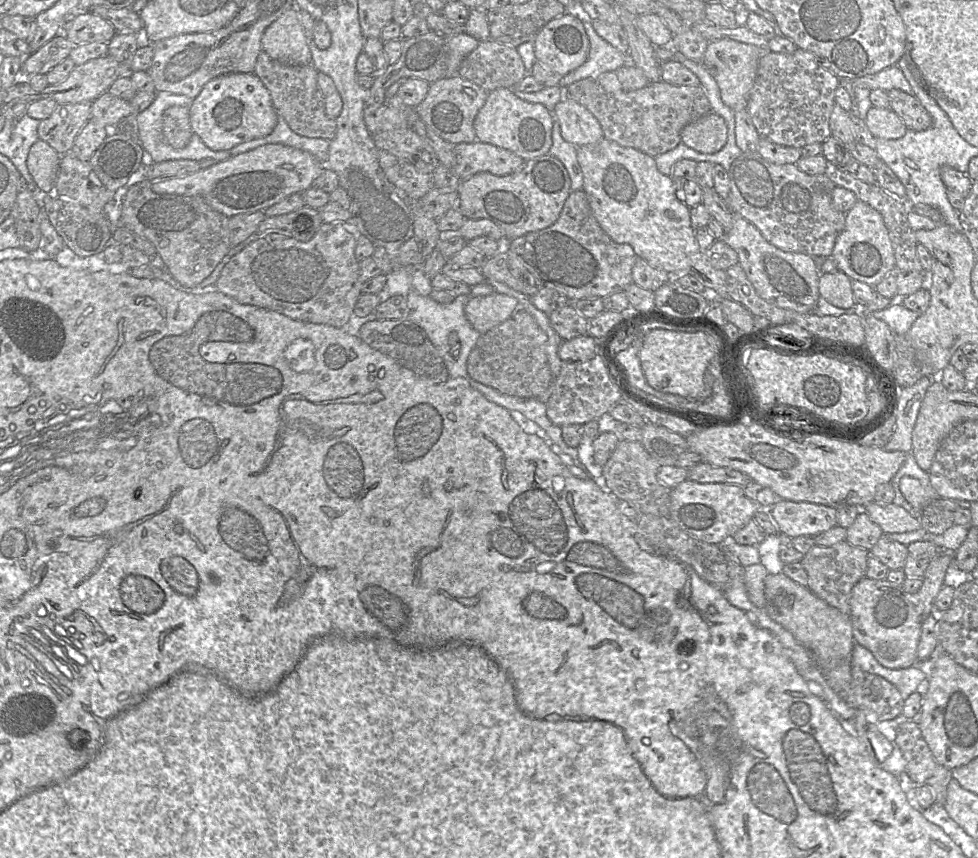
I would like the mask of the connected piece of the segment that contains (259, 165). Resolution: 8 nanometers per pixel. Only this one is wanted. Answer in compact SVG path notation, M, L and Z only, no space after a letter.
M266 144L217 162L187 176L153 181L151 188L158 194L177 194L203 198L214 210L227 217L232 217L242 213L264 211L287 196L303 193L312 186L313 181L323 170L324 164L306 151L283 144Z

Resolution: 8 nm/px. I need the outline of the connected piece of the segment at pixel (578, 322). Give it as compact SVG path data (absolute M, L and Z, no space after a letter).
M574 303L553 311L548 317L552 328L563 341L588 335L589 320L578 312Z

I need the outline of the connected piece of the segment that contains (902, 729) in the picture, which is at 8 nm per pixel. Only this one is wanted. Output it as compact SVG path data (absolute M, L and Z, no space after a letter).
M906 721L897 728L894 745L902 751L906 760L904 780L909 785L927 785L931 787L936 795L936 803L944 806L948 785L953 778L952 770L939 764L934 758L928 744L923 738L917 721Z

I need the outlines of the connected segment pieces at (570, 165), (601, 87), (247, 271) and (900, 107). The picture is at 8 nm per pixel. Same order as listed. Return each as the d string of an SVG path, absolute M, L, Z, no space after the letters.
M555 117L551 138L552 145L548 154L560 160L566 168L571 182L571 191L581 190L583 188L583 176L577 161L577 147L563 139L559 122Z
M604 72L570 84L564 88L564 98L576 101L591 112L599 121L604 138L653 158L674 149L681 142L682 129L711 111L700 85L675 86L660 80L641 89L625 91L615 72Z
M339 222L323 223L307 242L271 233L235 254L223 267L216 288L241 304L272 310L297 321L341 328L361 295L355 248L356 237Z
M899 89L887 91L890 109L905 123L907 129L923 131L933 125L933 119L914 94L908 94Z

